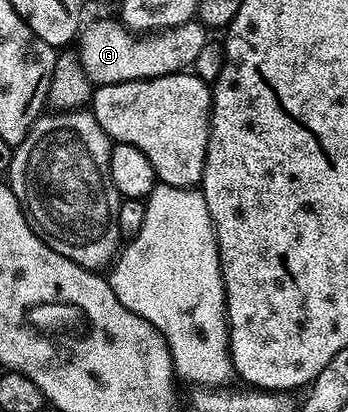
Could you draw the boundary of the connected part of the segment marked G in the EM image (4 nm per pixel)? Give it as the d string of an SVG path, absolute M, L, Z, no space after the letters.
M118 18L115 19L95 19L88 27L86 24L77 36L77 56L81 69L92 84L100 87L182 72L195 64L197 53L201 53L209 41L208 28L198 21L164 27L150 33L136 33Z

